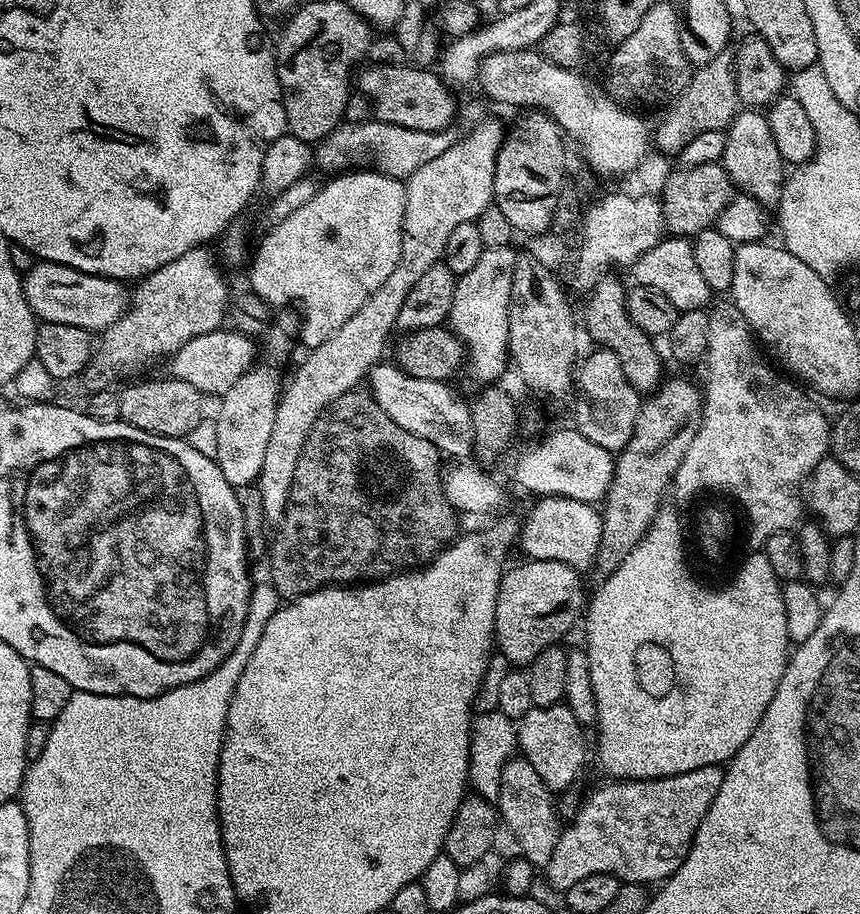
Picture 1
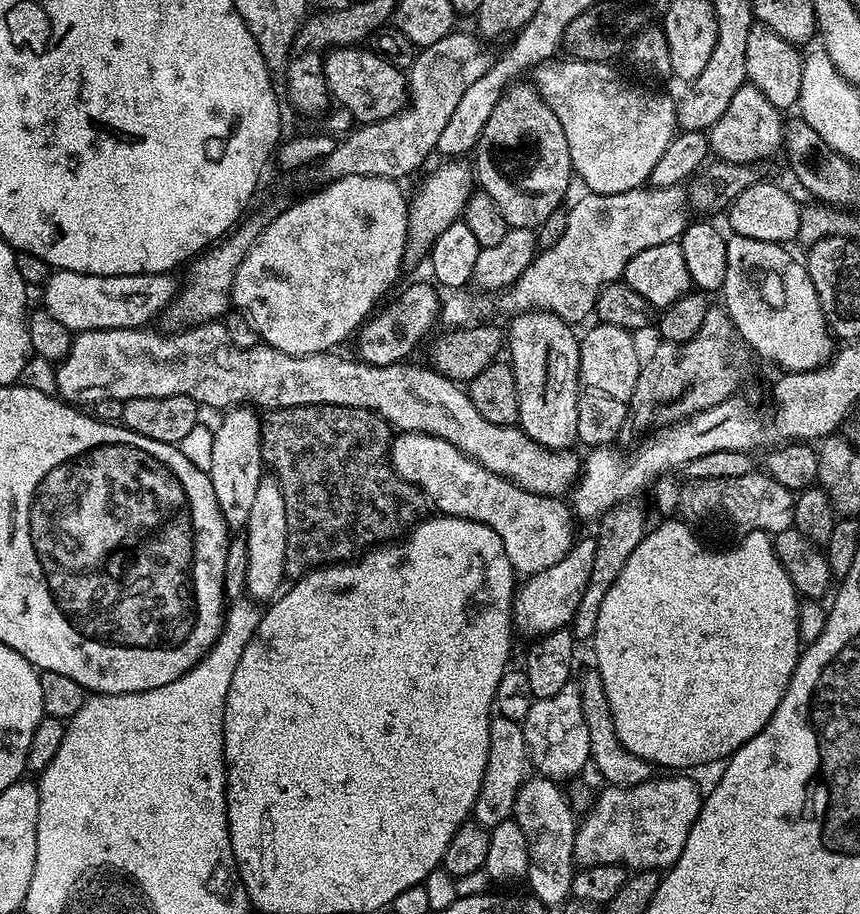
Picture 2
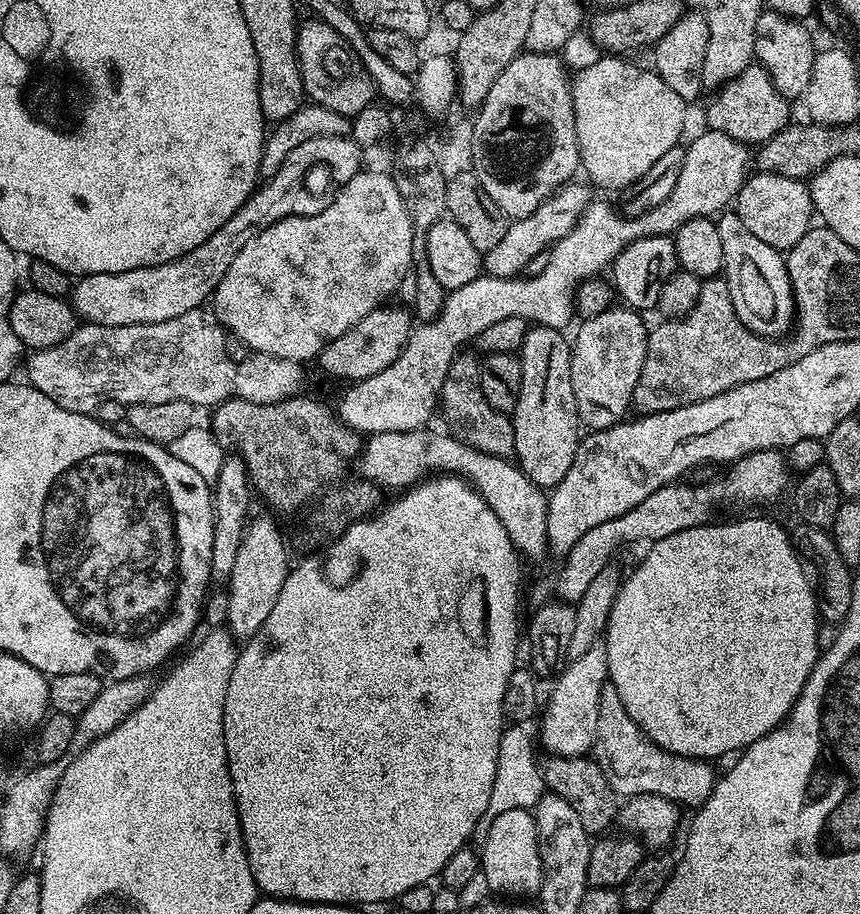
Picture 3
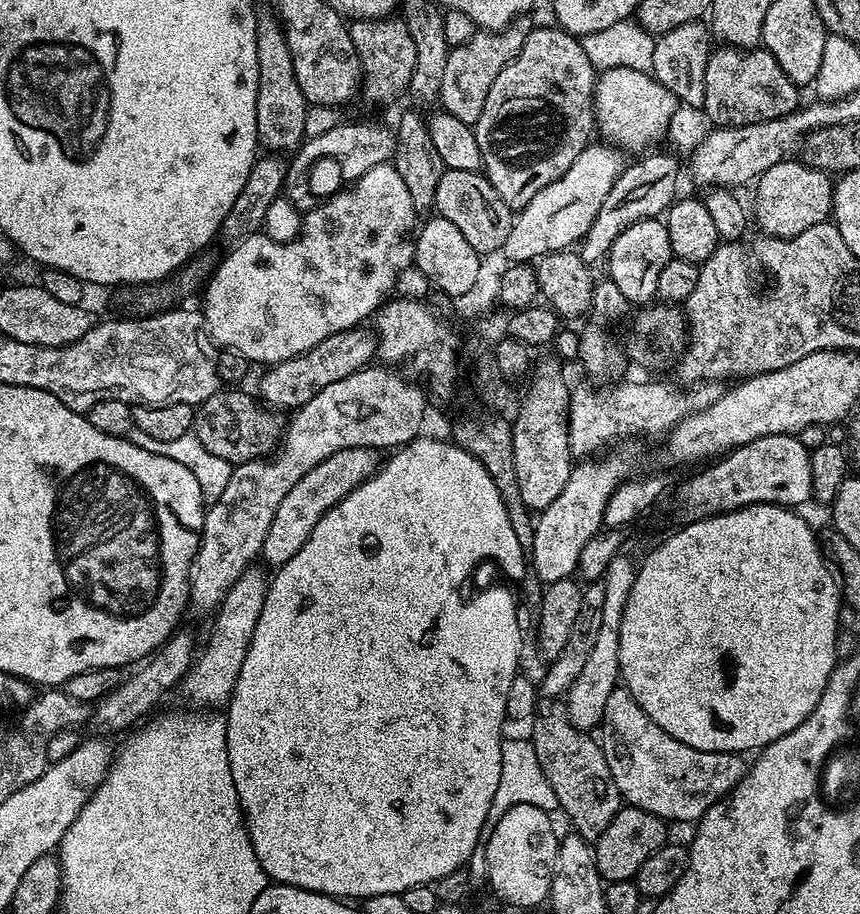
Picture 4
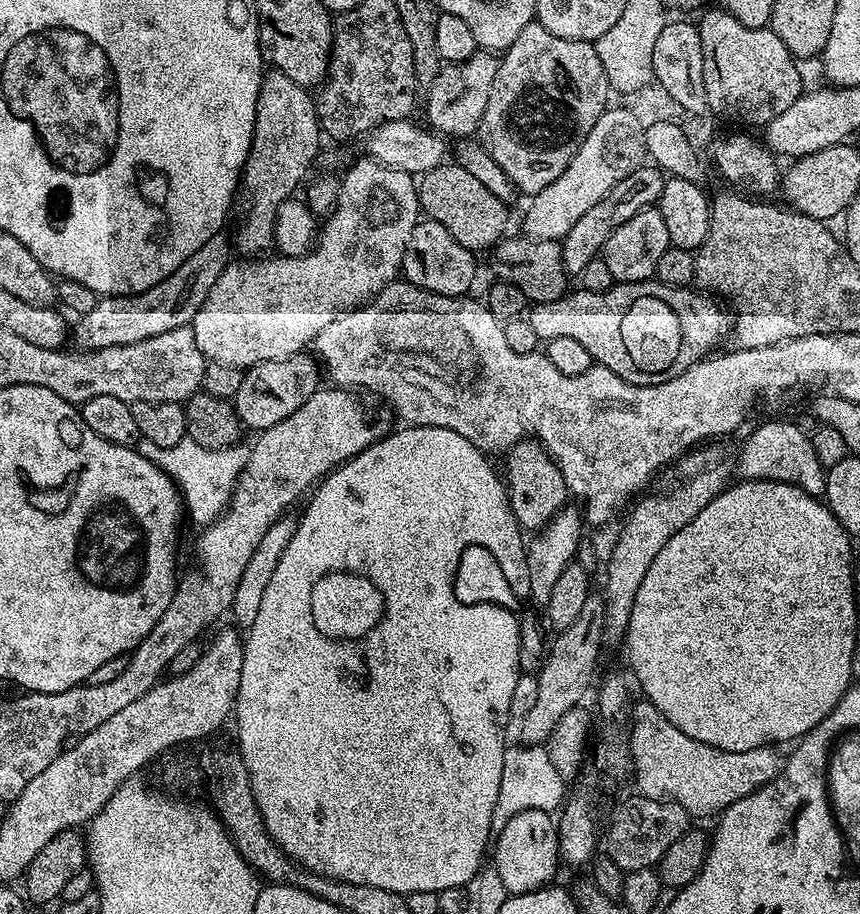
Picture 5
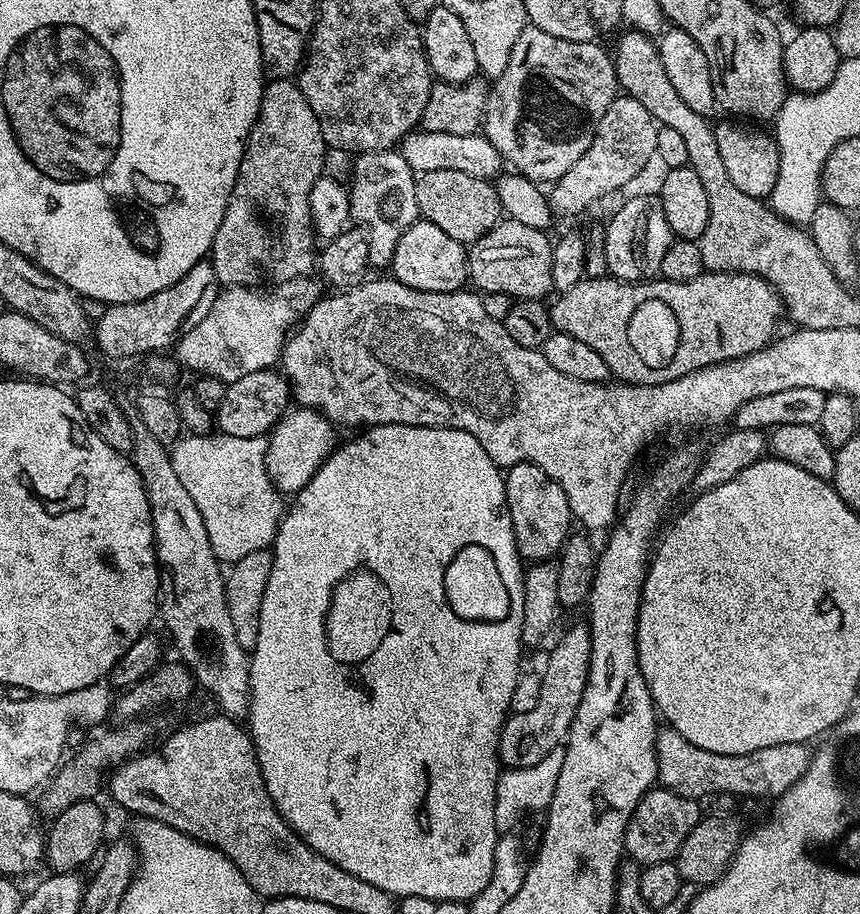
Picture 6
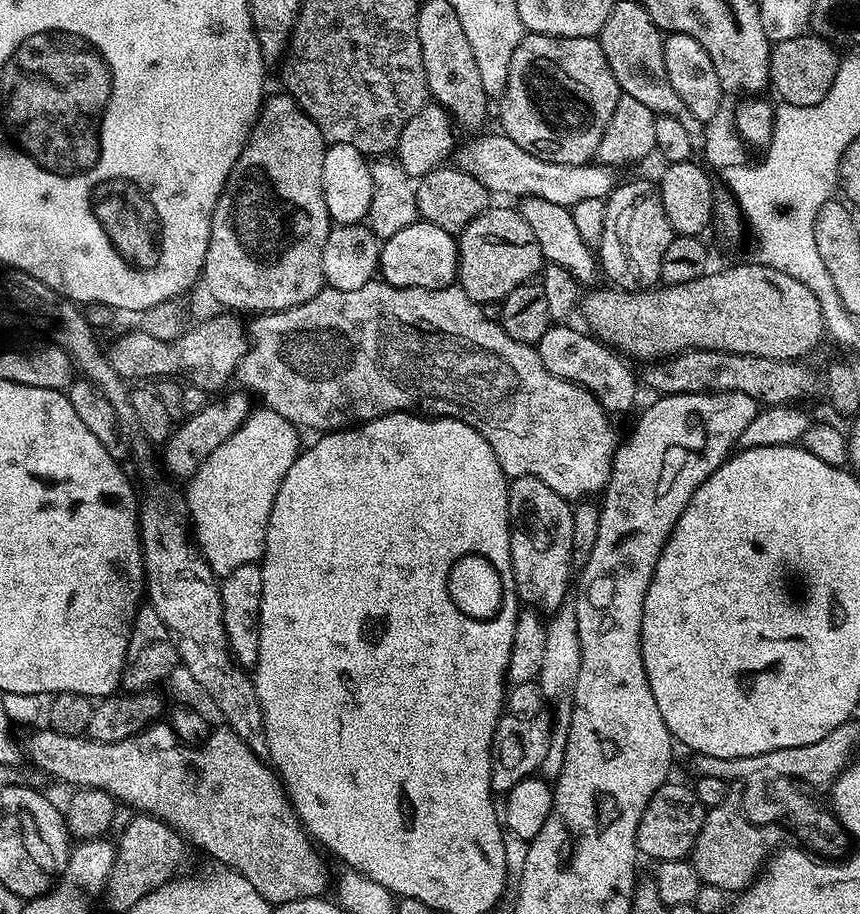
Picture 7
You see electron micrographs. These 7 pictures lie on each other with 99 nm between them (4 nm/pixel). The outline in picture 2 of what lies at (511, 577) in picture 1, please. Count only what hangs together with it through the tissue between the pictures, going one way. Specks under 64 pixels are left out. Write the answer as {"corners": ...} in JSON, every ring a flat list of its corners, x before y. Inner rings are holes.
{"corners":[[577,539,562,562,554,562,554,566,527,577,512,598,515,631,525,632,528,638,539,638,559,628,568,628,574,618,574,610,578,610,582,594,586,594,586,582,590,582,590,573,594,571,595,554,595,539]]}

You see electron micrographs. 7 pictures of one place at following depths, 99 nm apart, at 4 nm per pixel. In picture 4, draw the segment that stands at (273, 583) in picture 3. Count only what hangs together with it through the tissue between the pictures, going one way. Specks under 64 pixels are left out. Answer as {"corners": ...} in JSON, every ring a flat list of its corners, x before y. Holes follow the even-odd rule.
{"corners":[[253,566,244,571,242,578,238,578,238,582,227,592,213,617,214,631,208,646,193,661,180,683,183,696,193,707,218,708,218,705,225,705,232,695,268,594,267,575,264,576,258,568]]}

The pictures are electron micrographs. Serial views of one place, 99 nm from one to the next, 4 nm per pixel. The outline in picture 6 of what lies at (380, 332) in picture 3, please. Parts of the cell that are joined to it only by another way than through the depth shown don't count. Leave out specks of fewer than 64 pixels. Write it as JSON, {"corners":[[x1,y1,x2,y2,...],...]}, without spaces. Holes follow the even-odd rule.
{"corners":[[263,368,246,374,246,378,231,381,224,389,222,402,214,409,214,424,223,435,234,438,254,438,271,433,281,416,289,411,292,390,283,371]]}

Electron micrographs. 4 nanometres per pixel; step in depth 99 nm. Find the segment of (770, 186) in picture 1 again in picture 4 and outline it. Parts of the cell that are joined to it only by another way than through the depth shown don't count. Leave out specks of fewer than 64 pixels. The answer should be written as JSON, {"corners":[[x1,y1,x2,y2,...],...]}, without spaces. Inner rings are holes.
{"corners":[[720,46,706,62,706,98,704,112,716,126,753,124,789,116,801,107,801,89,786,76,786,70,774,60,774,54,757,46,751,50]]}

